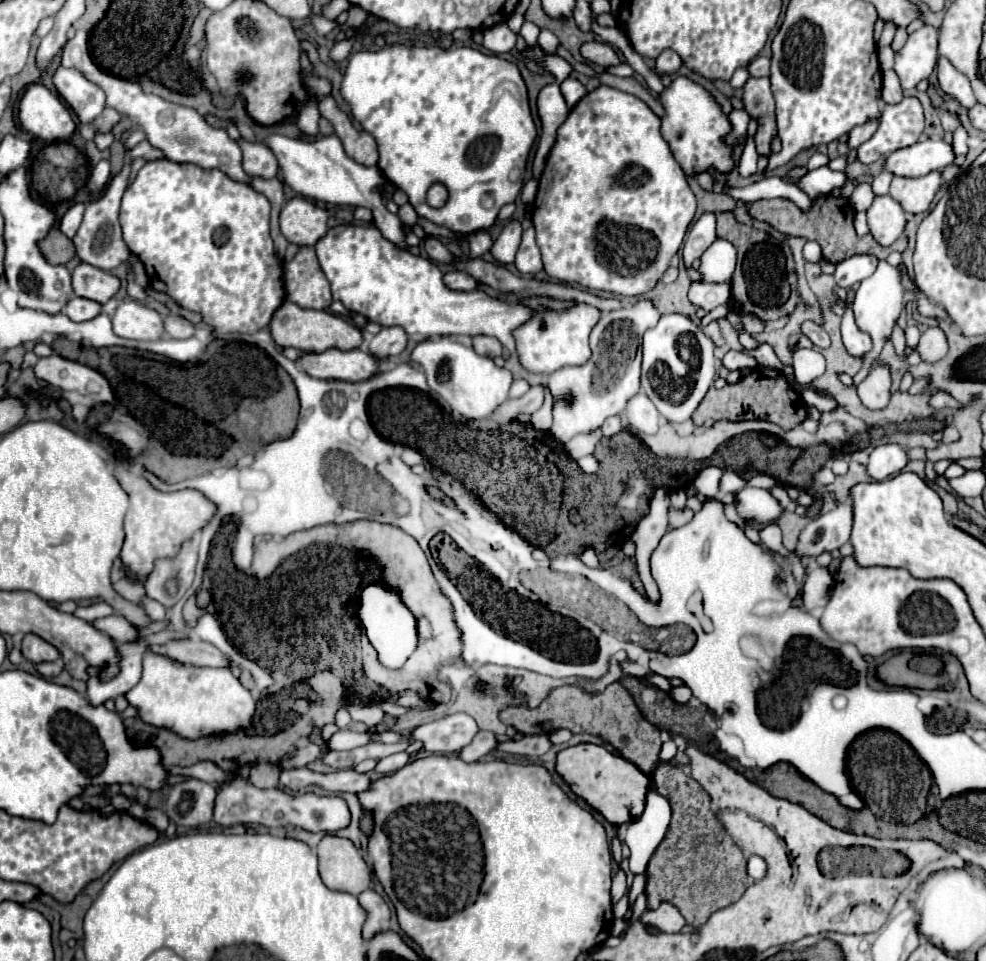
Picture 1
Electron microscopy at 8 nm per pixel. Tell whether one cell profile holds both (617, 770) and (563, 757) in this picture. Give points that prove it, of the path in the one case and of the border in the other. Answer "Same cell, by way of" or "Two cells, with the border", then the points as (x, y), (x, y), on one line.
Same cell, by way of (590, 766)

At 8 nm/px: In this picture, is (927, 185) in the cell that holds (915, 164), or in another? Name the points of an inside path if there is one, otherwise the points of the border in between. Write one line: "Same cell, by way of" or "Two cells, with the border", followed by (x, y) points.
Two cells, with the border (894, 176), (915, 178), (922, 177), (923, 175), (926, 175), (927, 173), (930, 173), (934, 170), (939, 170), (941, 172)

